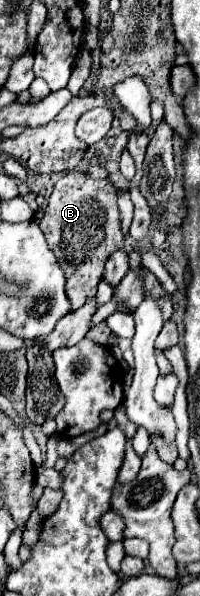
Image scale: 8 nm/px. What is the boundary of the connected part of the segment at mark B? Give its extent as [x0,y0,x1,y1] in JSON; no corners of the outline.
[40,171,124,311]

